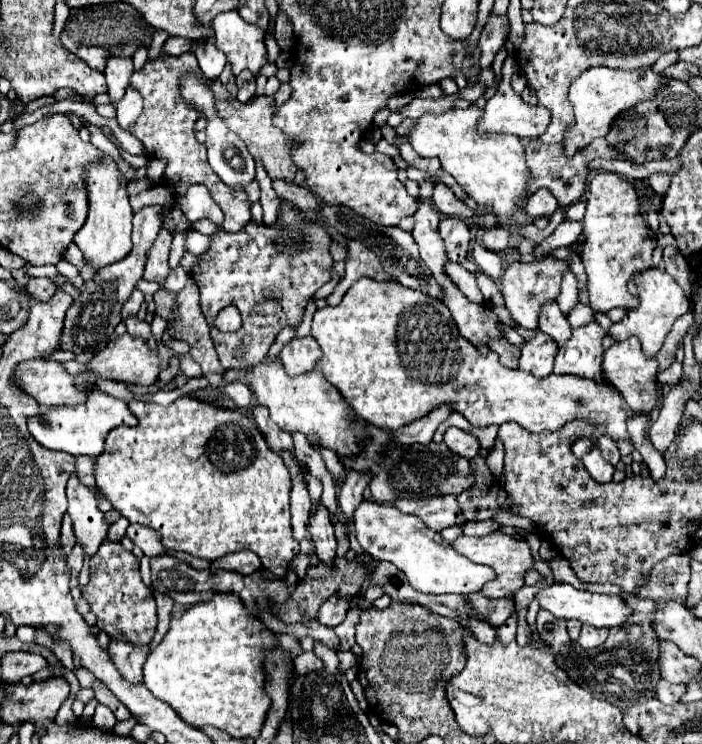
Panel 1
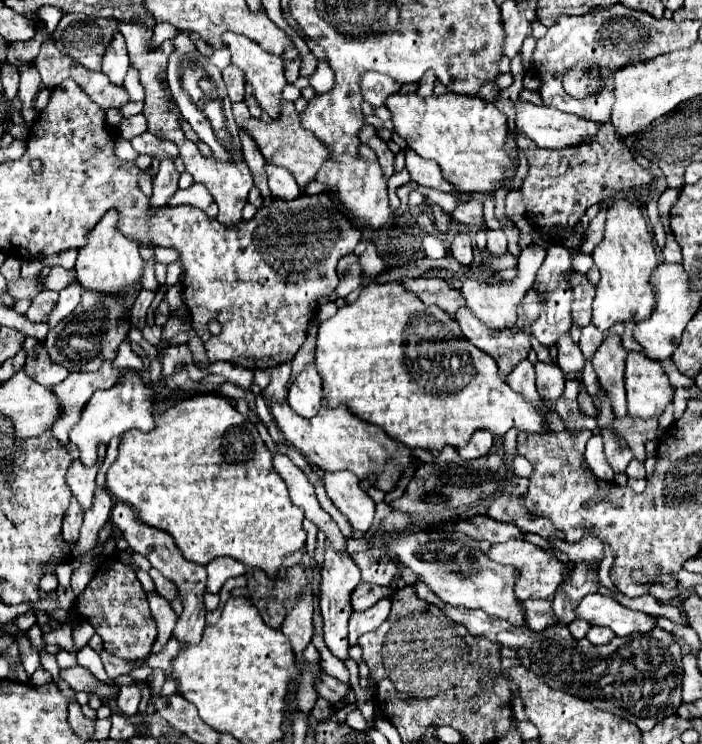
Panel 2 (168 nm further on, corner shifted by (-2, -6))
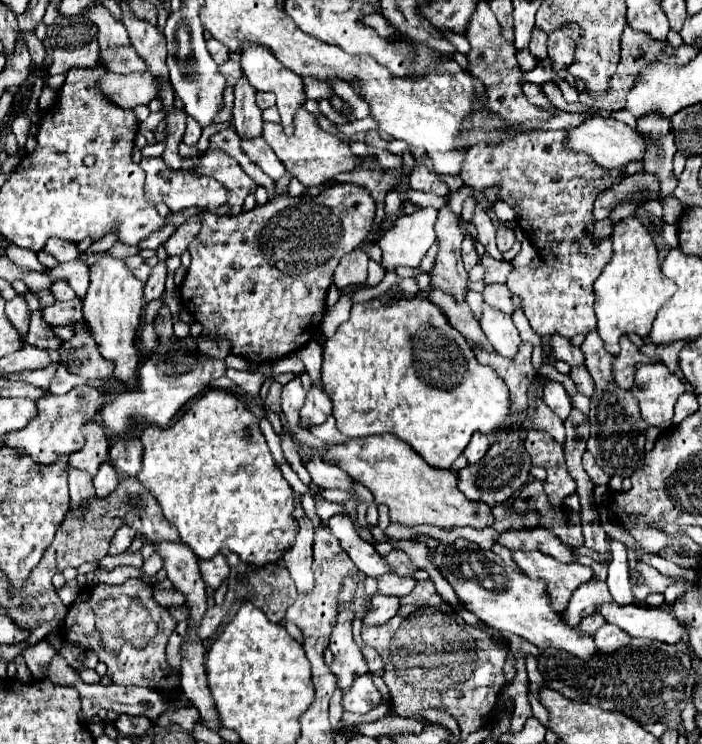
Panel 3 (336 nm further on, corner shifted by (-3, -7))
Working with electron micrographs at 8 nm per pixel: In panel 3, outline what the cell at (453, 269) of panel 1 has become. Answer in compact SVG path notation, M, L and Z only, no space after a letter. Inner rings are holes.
M484 303L484 315L482 315L480 325L498 355L512 359L518 353L522 339L520 339L518 329L512 323L510 315L504 315Z

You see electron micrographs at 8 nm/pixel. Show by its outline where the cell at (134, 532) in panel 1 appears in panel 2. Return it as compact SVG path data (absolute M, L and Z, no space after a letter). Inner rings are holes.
M117 502L111 510L111 522L121 530L123 538L129 542L129 546L133 548L133 552L143 554L153 568L161 570L167 578L171 578L179 592L181 592L181 604L183 604L183 614L177 620L177 626L173 630L173 636L179 642L199 642L203 628L205 628L205 606L203 606L203 592L207 586L207 574L205 574L205 566L197 564L197 562L189 562L185 560L181 554L177 554L177 546L173 542L173 538L169 538L169 534L165 534L159 528L147 526L143 522L139 522L133 514L131 514L131 506Z

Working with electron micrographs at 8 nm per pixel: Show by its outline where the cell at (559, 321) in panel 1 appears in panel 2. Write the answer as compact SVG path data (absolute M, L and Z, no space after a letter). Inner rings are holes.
M563 334L563 338L557 340L557 350L559 350L557 364L561 366L563 372L579 372L579 370L583 370L585 356L579 350L579 344L575 344L569 334Z

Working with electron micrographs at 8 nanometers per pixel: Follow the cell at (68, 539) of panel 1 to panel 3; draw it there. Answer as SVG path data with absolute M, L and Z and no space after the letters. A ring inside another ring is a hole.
M66 465L68 471L68 479L70 479L70 497L72 497L72 505L74 505L74 515L78 515L78 507L80 503L88 501L94 495L94 485L90 475L86 475L86 471L78 471L70 465Z

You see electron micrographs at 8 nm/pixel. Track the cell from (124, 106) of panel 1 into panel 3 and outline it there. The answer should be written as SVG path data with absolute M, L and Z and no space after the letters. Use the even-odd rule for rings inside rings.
M134 47L110 49L110 51L106 51L106 55L100 55L100 57L110 71L118 71L118 73L126 73L126 75L146 71L146 63L142 63L142 59L138 59Z

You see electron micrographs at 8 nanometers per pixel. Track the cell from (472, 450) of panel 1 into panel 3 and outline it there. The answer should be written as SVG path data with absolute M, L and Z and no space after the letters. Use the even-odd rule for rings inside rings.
M474 433L464 453L466 453L466 457L468 457L468 461L470 461L470 463L478 463L478 461L486 455L488 447L490 447L488 437L486 437L486 435L482 435L482 433Z

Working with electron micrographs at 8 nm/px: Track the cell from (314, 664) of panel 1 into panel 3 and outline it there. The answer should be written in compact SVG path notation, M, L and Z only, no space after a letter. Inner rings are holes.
M362 675L354 681L352 689L344 693L344 709L352 713L368 713L382 703L382 695L376 689L372 675Z

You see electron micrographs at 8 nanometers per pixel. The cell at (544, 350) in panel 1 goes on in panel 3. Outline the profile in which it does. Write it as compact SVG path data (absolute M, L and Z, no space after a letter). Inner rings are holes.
M548 381L544 385L544 397L542 401L564 421L570 411L572 411L572 403L570 403L570 397L566 393L566 389L558 383L558 381Z

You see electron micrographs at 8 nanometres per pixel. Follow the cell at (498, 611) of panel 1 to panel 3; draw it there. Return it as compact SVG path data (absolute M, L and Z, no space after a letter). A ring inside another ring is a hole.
M588 581L584 583L584 587L580 591L574 593L574 597L570 599L570 607L566 609L566 613L562 613L566 617L566 621L570 625L580 623L584 617L596 613L598 603L612 603L612 595L606 587L606 583L600 581Z

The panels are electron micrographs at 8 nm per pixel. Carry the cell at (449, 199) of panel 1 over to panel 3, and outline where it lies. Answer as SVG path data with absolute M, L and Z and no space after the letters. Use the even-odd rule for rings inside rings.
M476 207L476 213L474 213L472 223L478 229L478 241L484 245L484 249L488 251L488 255L500 261L502 259L502 253L496 247L496 227L492 225L488 213L484 213L480 207Z

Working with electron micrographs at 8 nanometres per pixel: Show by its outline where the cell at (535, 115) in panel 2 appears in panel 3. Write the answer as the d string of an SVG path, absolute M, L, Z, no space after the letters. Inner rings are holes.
M590 117L580 127L568 131L566 147L592 155L594 161L606 169L616 169L616 167L622 167L630 161L642 161L646 157L648 145L654 145L654 143L656 141L650 139L650 135L646 135L638 129L632 129L622 121L608 119L608 117Z

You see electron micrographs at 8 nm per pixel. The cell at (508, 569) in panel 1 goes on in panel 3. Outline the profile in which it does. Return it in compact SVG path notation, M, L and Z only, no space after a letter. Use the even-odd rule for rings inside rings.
M514 551L512 559L526 575L532 579L542 579L548 585L548 597L558 613L566 611L570 595L582 583L588 583L594 577L594 571L590 567L584 567L580 563L560 563L550 555L538 551Z

